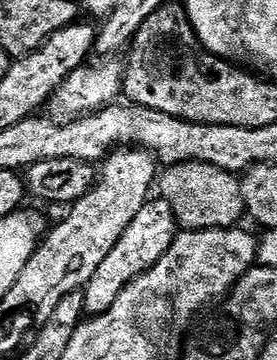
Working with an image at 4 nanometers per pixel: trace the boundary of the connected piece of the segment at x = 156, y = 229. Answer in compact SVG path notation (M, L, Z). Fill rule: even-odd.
M151 198L146 205L132 218L132 226L124 230L120 242L112 246L108 253L108 258L100 262L96 274L92 275L90 281L84 287L86 293L86 311L90 316L98 316L101 312L106 312L120 298L120 294L130 283L140 274L144 274L149 268L154 268L164 254L172 246L172 242L178 237L180 225L176 214L172 214L172 206L161 198Z

